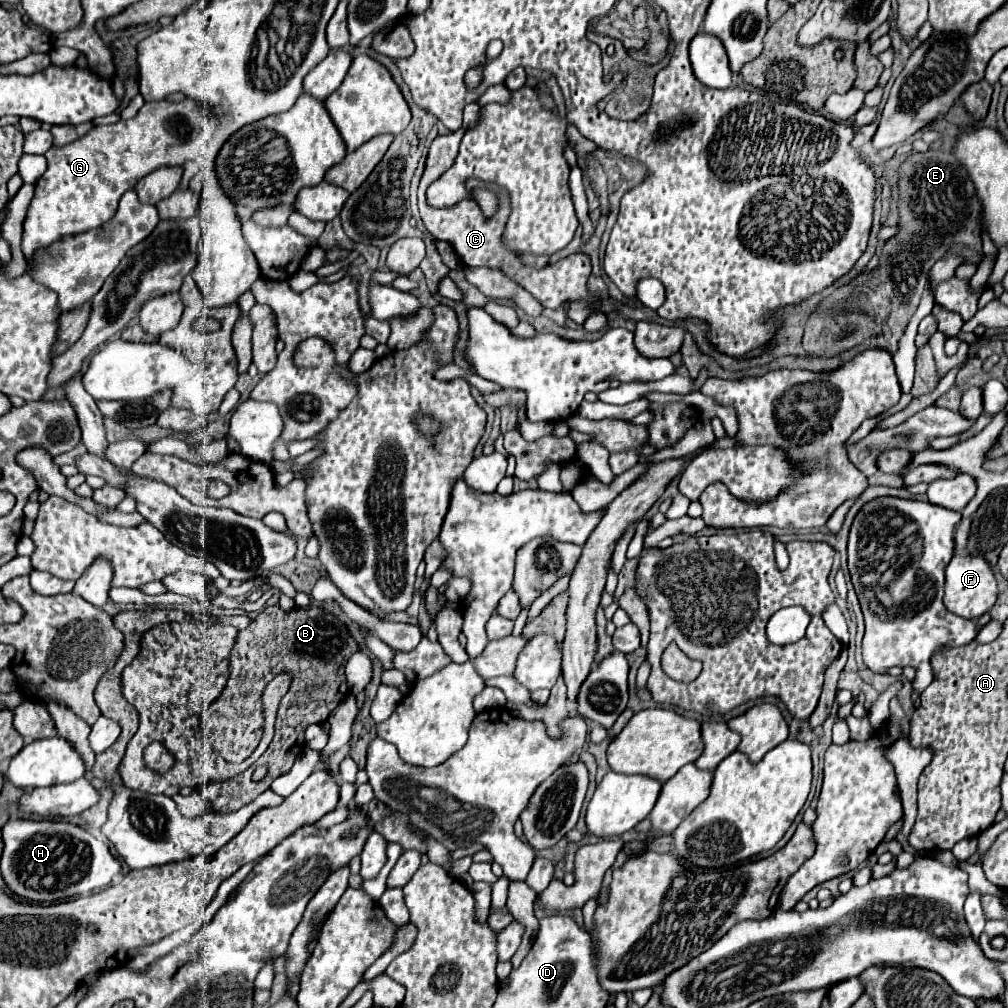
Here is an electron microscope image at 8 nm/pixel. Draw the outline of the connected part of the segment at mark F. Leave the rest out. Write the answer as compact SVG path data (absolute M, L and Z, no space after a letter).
M954 556L950 560L950 564L946 566L946 594L944 594L944 606L962 618L968 620L976 620L982 614L986 614L994 602L996 602L996 594L998 594L998 586L996 586L996 578L992 568L988 566L988 562L980 556Z

